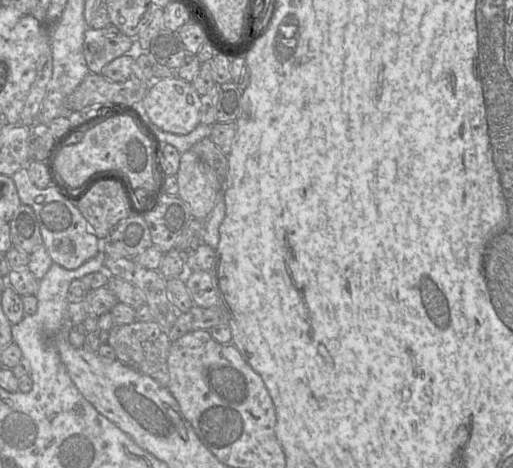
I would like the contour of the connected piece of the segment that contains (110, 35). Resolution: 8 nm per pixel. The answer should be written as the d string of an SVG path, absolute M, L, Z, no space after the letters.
M113 25L102 29L88 27L84 33L83 53L90 73L101 74L111 61L127 53L137 51L136 39L123 34Z

